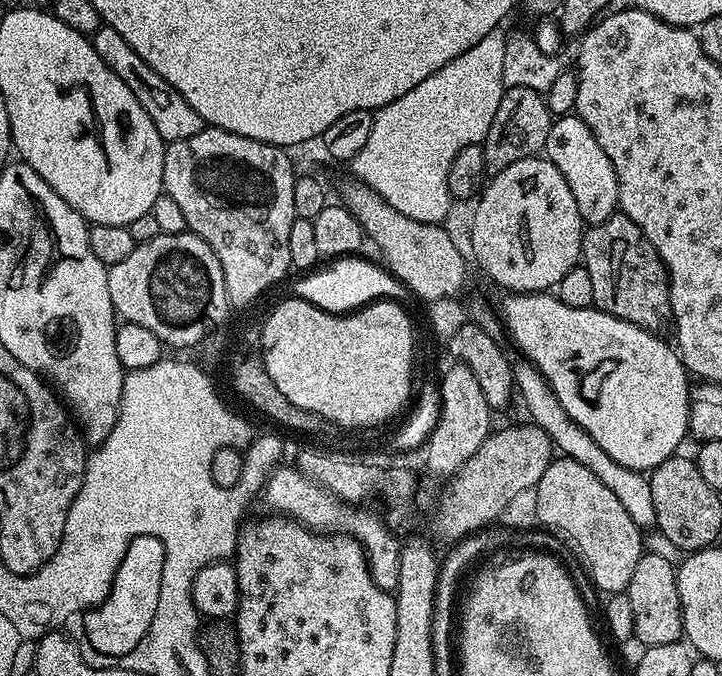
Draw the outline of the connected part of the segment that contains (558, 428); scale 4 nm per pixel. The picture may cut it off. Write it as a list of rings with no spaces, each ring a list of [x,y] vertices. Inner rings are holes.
[[[523,358],[517,359],[517,361],[512,364],[514,388],[518,393],[518,400],[520,396],[525,410],[532,415],[529,416],[531,423],[546,430],[553,445],[559,451],[561,448],[564,451],[561,453],[567,459],[590,469],[598,478],[598,482],[603,482],[617,496],[618,502],[622,502],[626,514],[630,514],[630,518],[634,518],[634,522],[639,528],[648,530],[649,527],[651,529],[656,523],[656,515],[654,514],[654,494],[650,494],[649,477],[645,473],[635,472],[626,466],[618,466],[618,462],[614,462],[614,458],[610,458],[610,454],[606,454],[606,450],[602,450],[602,446],[598,446],[598,442],[594,442],[594,438],[590,438],[590,434],[586,434],[586,430],[582,430],[582,426],[578,426],[578,422],[574,422],[574,418],[570,418],[570,414],[566,414],[566,410],[562,410],[562,402],[558,402],[558,398],[554,398],[554,390],[550,390],[546,378],[542,378],[540,371],[533,368]]]

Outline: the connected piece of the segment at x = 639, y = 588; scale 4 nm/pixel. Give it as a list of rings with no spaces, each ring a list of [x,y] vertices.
[[[652,550],[645,551],[644,555],[638,558],[638,566],[634,566],[634,574],[630,578],[630,586],[626,595],[630,598],[630,607],[634,610],[634,630],[632,635],[637,641],[641,640],[641,645],[650,648],[666,646],[667,644],[677,643],[684,636],[676,569],[677,565],[675,563],[671,564],[662,553],[652,552]]]

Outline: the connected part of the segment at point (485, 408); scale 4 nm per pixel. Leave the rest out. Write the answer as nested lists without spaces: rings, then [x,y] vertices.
[[[459,362],[451,363],[450,366],[438,382],[441,410],[438,422],[424,445],[429,470],[441,478],[455,475],[467,458],[478,450],[492,431],[490,424],[494,416],[493,409],[483,397],[482,386],[479,385],[478,378],[474,377],[474,372]]]

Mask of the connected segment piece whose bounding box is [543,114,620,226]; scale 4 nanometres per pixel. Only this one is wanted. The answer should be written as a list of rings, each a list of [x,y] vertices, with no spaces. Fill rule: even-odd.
[[[569,114],[561,118],[553,119],[550,126],[550,134],[546,134],[543,155],[566,178],[566,186],[570,186],[570,194],[574,194],[574,202],[578,205],[578,214],[584,219],[585,225],[605,224],[611,216],[617,215],[620,199],[618,198],[618,178],[614,174],[614,166],[610,158],[606,158],[606,150],[598,146],[598,138],[590,134],[590,126],[582,122],[582,118],[575,114]]]

